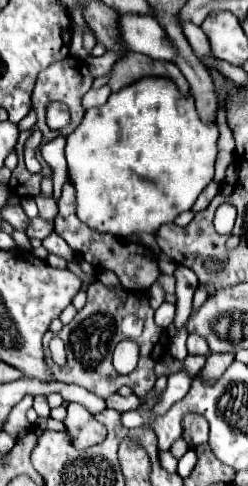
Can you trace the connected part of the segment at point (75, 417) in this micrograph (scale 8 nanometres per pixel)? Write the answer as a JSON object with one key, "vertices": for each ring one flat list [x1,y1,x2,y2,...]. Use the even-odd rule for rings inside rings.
{"vertices":[[76,402,68,404,66,428,73,438,73,446,84,450,103,442,107,436,106,427,92,418,92,414]]}

